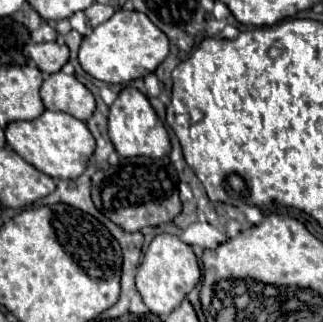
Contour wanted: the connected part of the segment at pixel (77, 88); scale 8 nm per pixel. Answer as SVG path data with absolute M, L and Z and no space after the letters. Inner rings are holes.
M63 71L45 77L41 99L45 109L69 113L81 121L87 121L95 111L93 93L77 77L65 75Z

